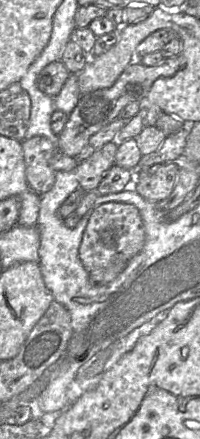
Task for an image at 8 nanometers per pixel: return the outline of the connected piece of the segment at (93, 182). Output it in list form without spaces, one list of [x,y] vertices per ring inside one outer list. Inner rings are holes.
[[[117,141],[106,143],[75,167],[79,186],[84,192],[95,191],[109,170],[115,165],[118,144],[120,143]]]

